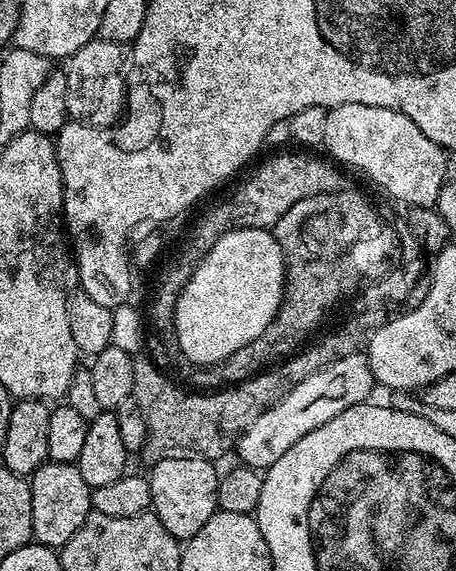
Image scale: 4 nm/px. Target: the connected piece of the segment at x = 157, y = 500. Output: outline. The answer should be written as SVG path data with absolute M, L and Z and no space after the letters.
M179 455L165 457L162 461L153 462L152 471L149 470L152 499L150 504L153 512L157 513L160 523L179 542L189 541L208 519L212 519L218 508L218 479L219 470L214 470L215 462L205 457L193 455Z

